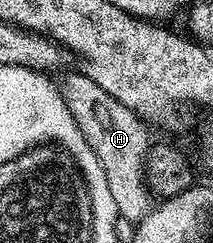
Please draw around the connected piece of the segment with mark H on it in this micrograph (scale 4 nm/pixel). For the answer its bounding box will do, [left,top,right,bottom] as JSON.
[60,72,152,224]

